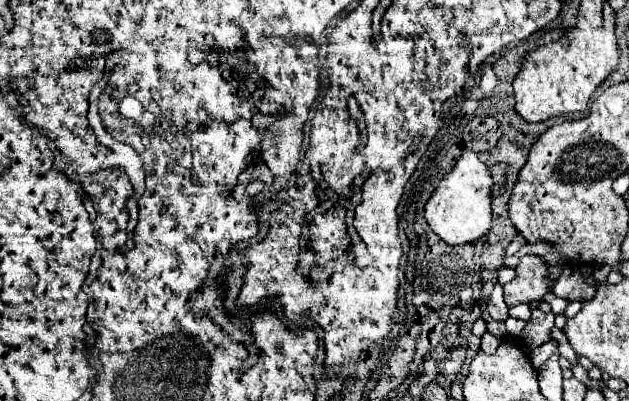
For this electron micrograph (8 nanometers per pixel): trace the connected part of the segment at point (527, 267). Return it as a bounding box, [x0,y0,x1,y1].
[504,256,550,306]

